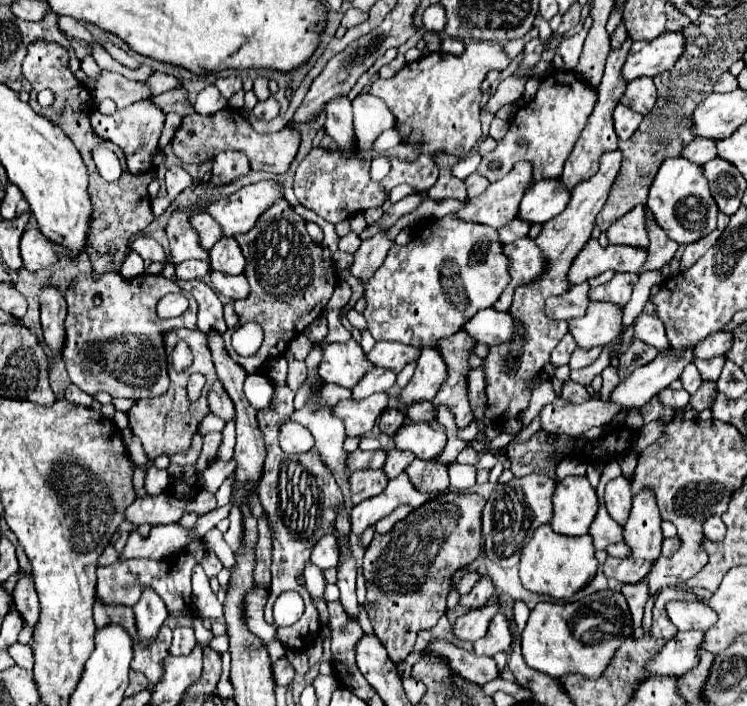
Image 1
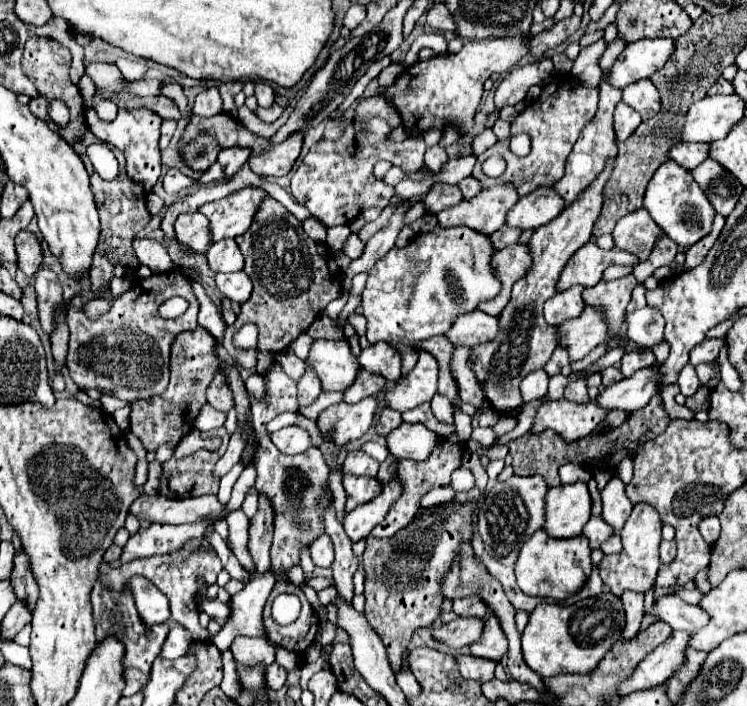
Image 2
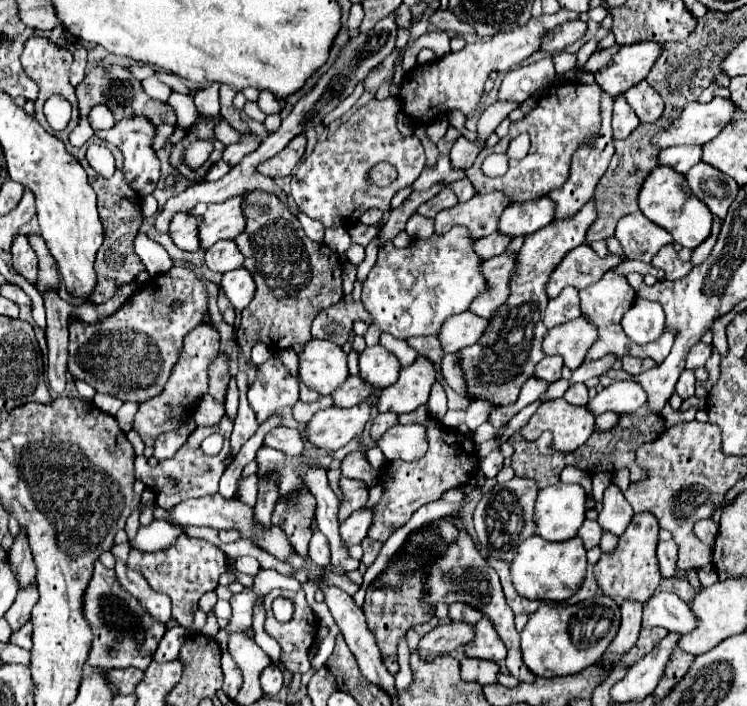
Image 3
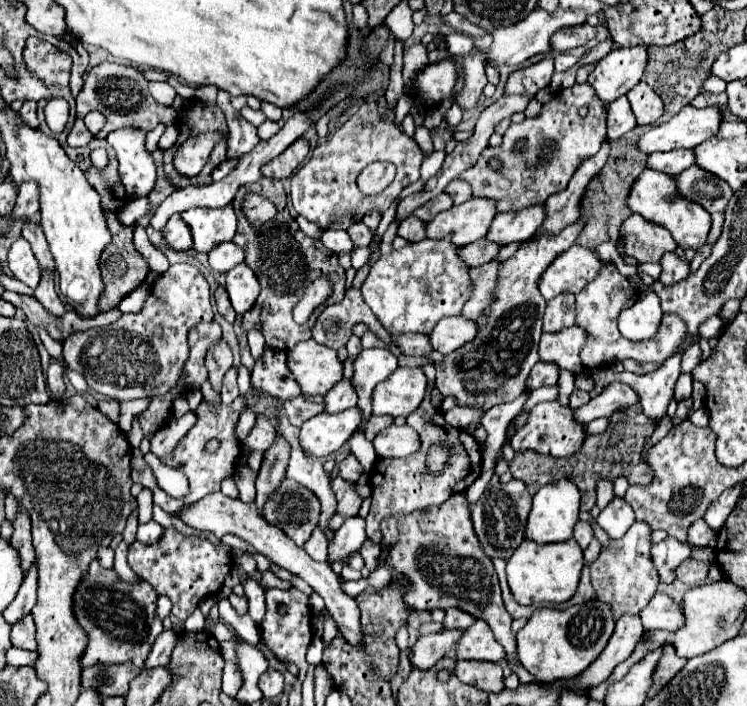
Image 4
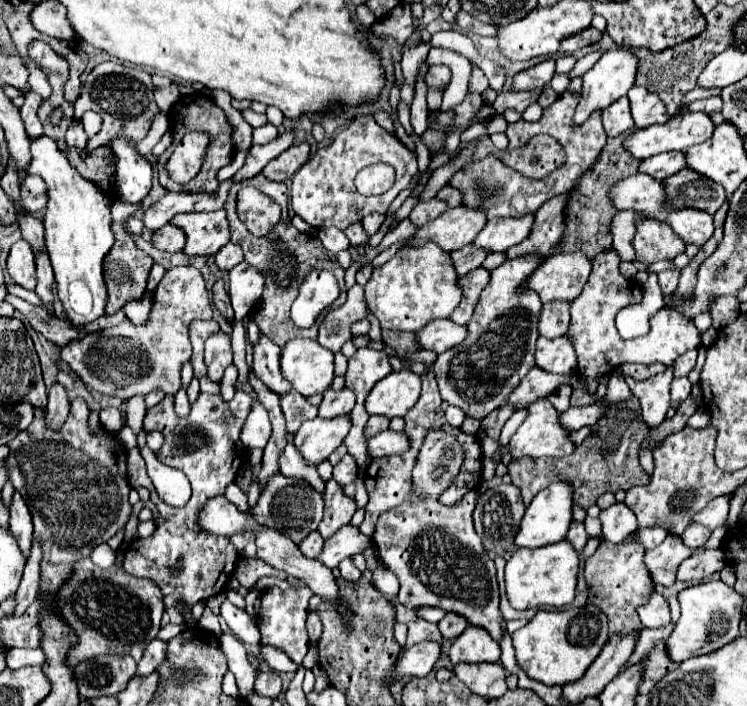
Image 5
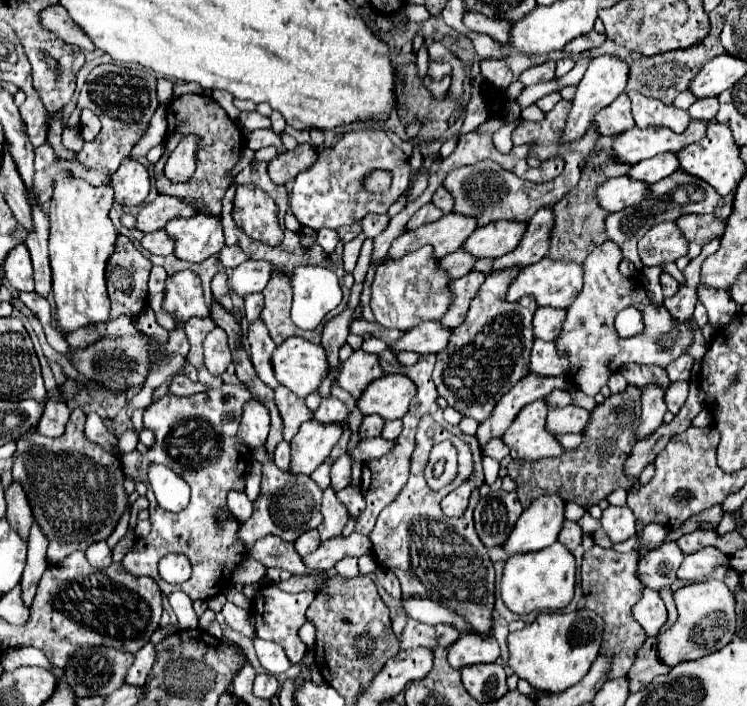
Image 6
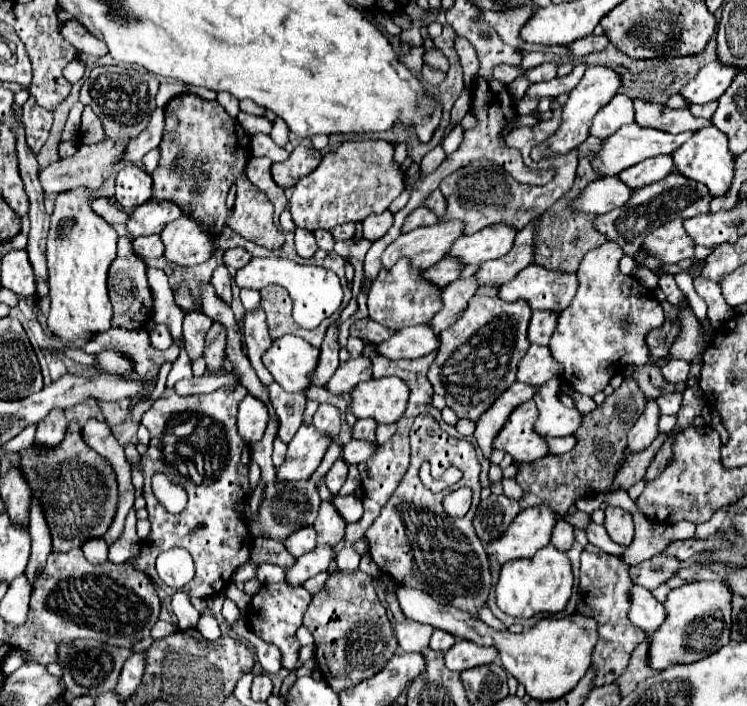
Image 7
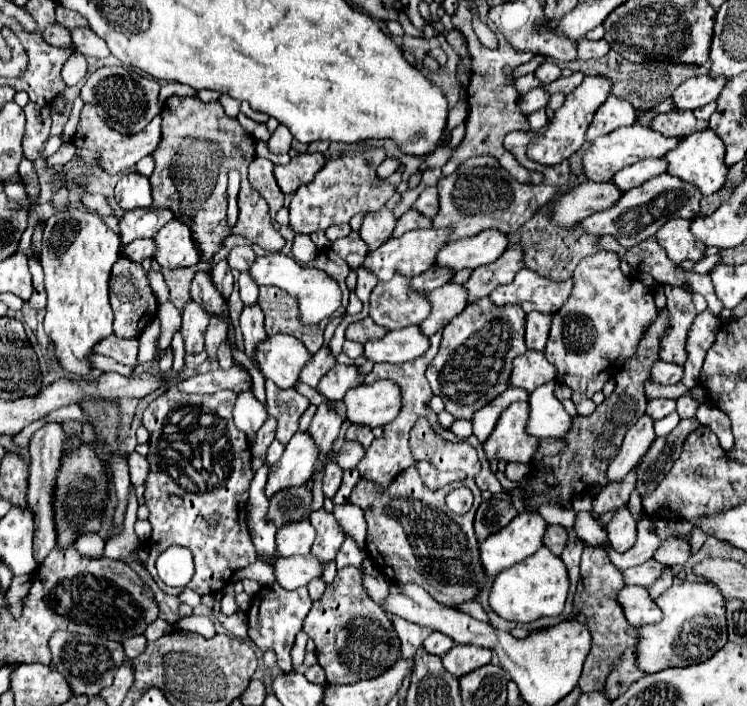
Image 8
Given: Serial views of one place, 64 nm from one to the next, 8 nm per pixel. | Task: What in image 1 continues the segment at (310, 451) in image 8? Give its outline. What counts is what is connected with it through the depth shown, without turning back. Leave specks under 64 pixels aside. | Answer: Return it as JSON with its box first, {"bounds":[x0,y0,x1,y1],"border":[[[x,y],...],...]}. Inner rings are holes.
{"bounds":[332,394,386,438],"border":[[[372,394],[370,398],[358,402],[348,398],[338,402],[332,414],[344,422],[348,438],[362,438],[366,432],[372,430],[376,418],[382,414],[382,410],[386,410],[386,404],[386,394]]]}

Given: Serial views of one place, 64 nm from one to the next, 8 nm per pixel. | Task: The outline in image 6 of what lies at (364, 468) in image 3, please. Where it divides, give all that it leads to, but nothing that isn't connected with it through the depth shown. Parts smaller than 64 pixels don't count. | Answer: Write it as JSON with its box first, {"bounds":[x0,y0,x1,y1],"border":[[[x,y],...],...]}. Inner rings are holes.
{"bounds":[330,454,352,492],"border":[[[342,454],[342,456],[338,456],[334,460],[332,472],[330,472],[330,482],[332,482],[332,488],[336,492],[348,486],[348,482],[350,482],[350,466],[352,466],[352,462],[350,462],[348,454]]]}

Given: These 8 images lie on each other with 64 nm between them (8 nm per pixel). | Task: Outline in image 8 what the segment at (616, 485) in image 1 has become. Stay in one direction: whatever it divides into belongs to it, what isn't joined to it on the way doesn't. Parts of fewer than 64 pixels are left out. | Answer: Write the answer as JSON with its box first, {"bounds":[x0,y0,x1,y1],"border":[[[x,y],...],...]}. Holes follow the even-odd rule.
{"bounds":[606,508,636,552],"border":[[[620,508],[614,514],[612,522],[608,522],[606,530],[608,530],[610,546],[616,552],[626,552],[636,544],[636,522],[628,512],[628,508]]]}

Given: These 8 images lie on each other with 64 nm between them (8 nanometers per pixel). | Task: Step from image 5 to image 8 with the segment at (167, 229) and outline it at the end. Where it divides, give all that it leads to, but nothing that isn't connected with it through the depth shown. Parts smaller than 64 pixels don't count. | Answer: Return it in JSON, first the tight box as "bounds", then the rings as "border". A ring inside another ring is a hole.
{"bounds":[120,238,154,262],"border":[[[150,238],[146,240],[138,240],[138,242],[132,242],[128,246],[124,246],[120,250],[120,254],[124,254],[126,258],[130,258],[132,262],[142,262],[144,258],[150,258],[154,256],[154,242],[150,242]]]}

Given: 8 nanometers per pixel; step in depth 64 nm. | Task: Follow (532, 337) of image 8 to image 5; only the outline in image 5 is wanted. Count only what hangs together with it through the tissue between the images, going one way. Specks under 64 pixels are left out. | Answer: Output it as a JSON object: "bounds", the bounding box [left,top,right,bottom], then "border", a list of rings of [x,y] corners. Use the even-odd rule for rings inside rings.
{"bounds":[538,302,570,338],"border":[[[552,302],[542,306],[542,314],[538,320],[538,334],[544,338],[558,338],[566,334],[566,326],[570,324],[570,302]]]}

